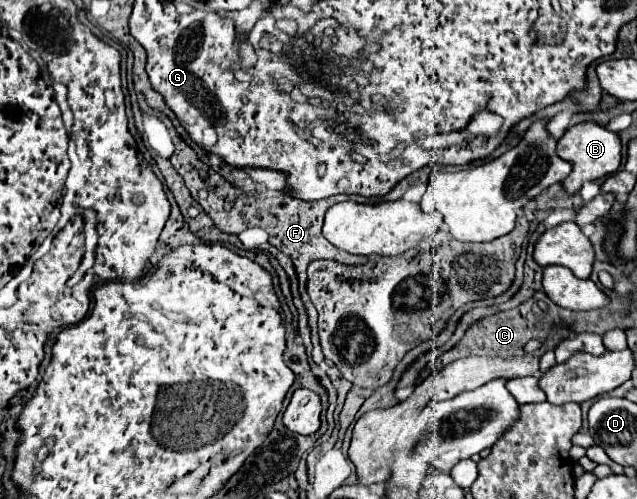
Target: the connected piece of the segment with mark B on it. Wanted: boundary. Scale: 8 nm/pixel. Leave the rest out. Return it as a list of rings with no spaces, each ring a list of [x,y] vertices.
[[[584,122],[578,126],[572,126],[564,132],[564,136],[558,140],[558,156],[566,162],[572,164],[572,172],[570,176],[562,182],[562,190],[568,196],[574,196],[580,192],[584,182],[592,182],[592,180],[600,180],[606,178],[608,174],[614,174],[620,166],[620,138],[618,134],[602,128],[596,122]]]

